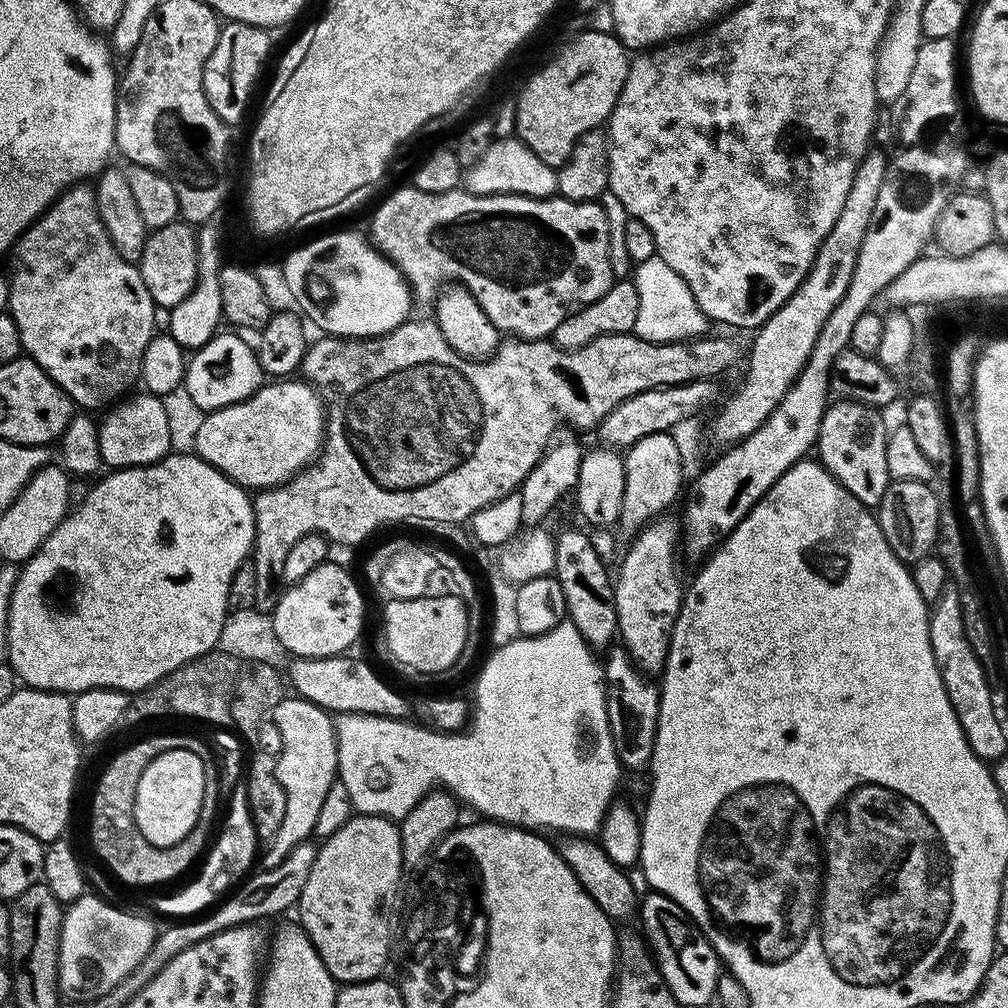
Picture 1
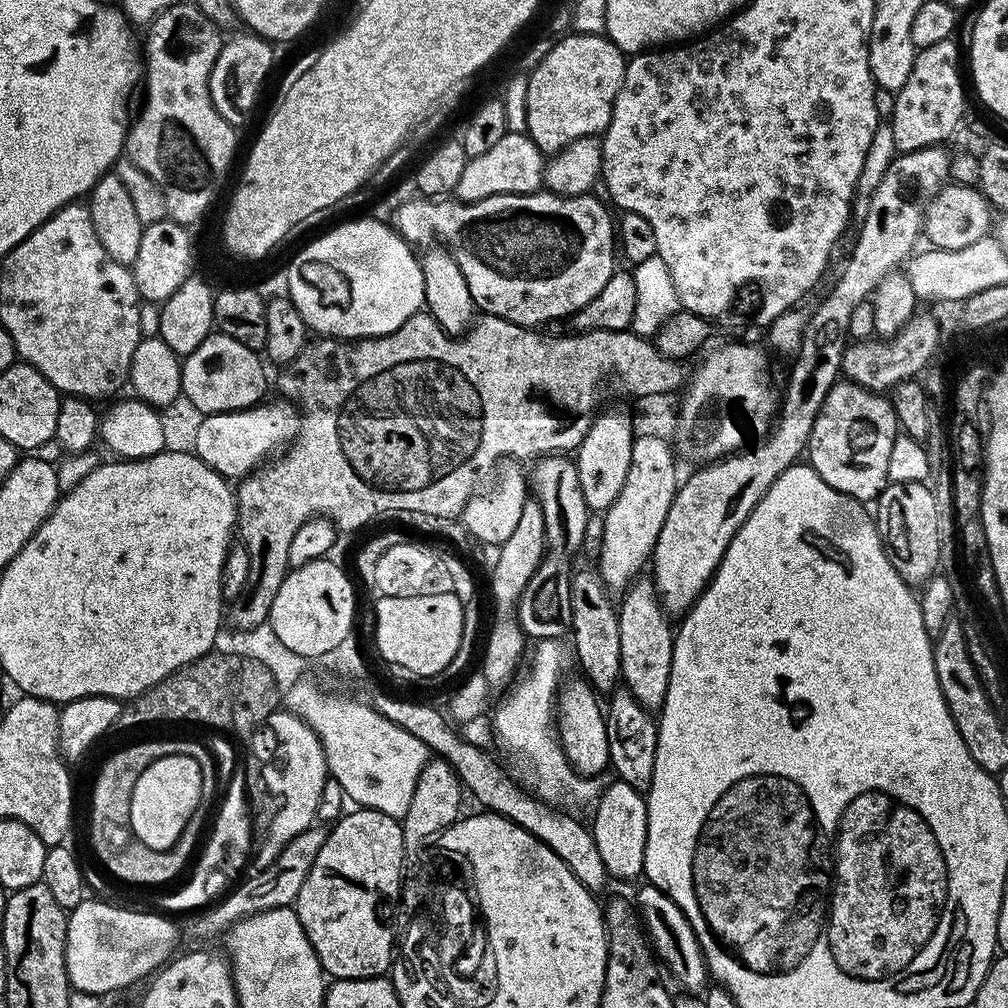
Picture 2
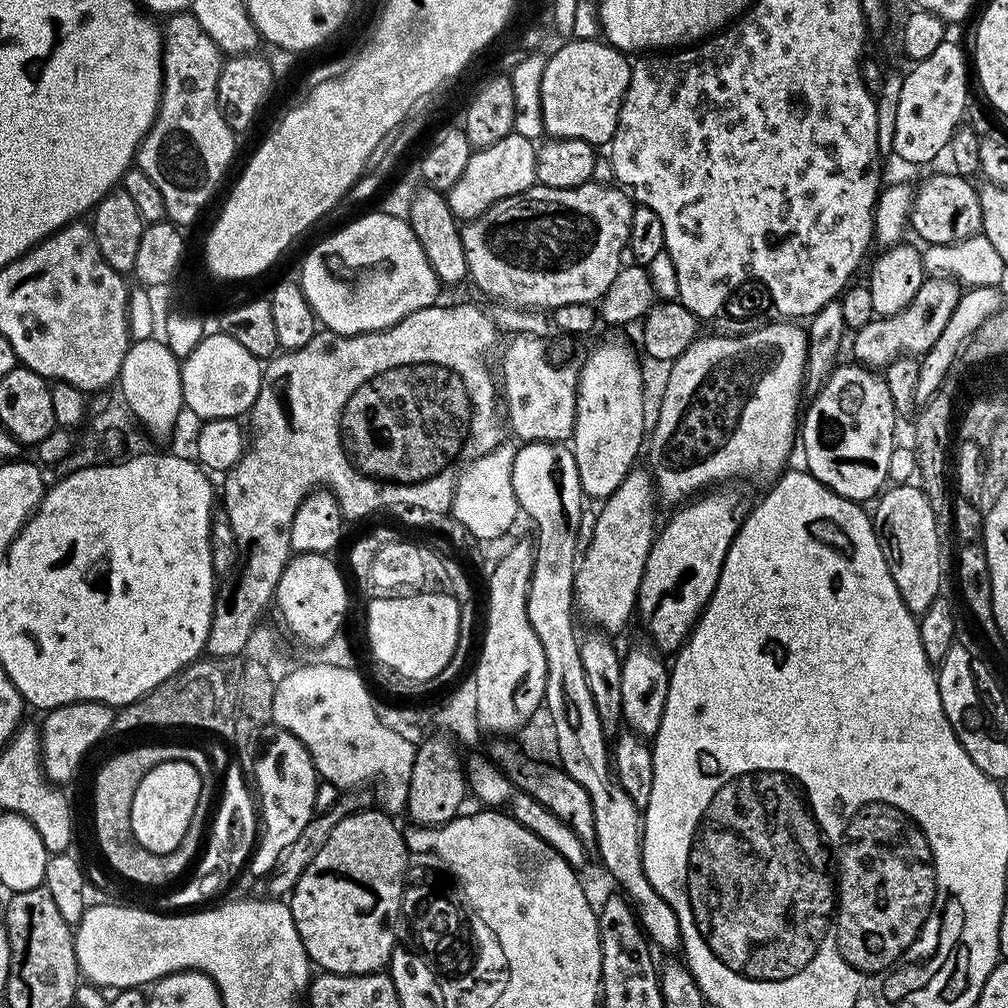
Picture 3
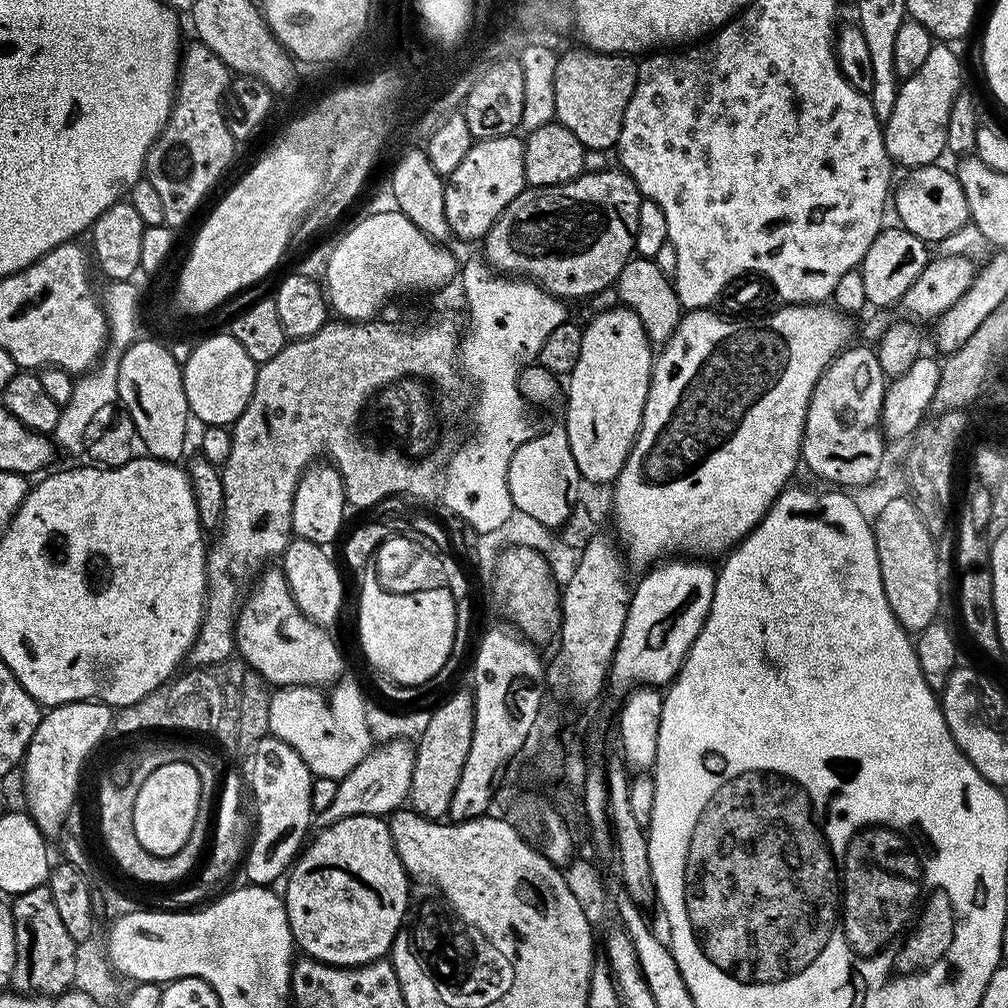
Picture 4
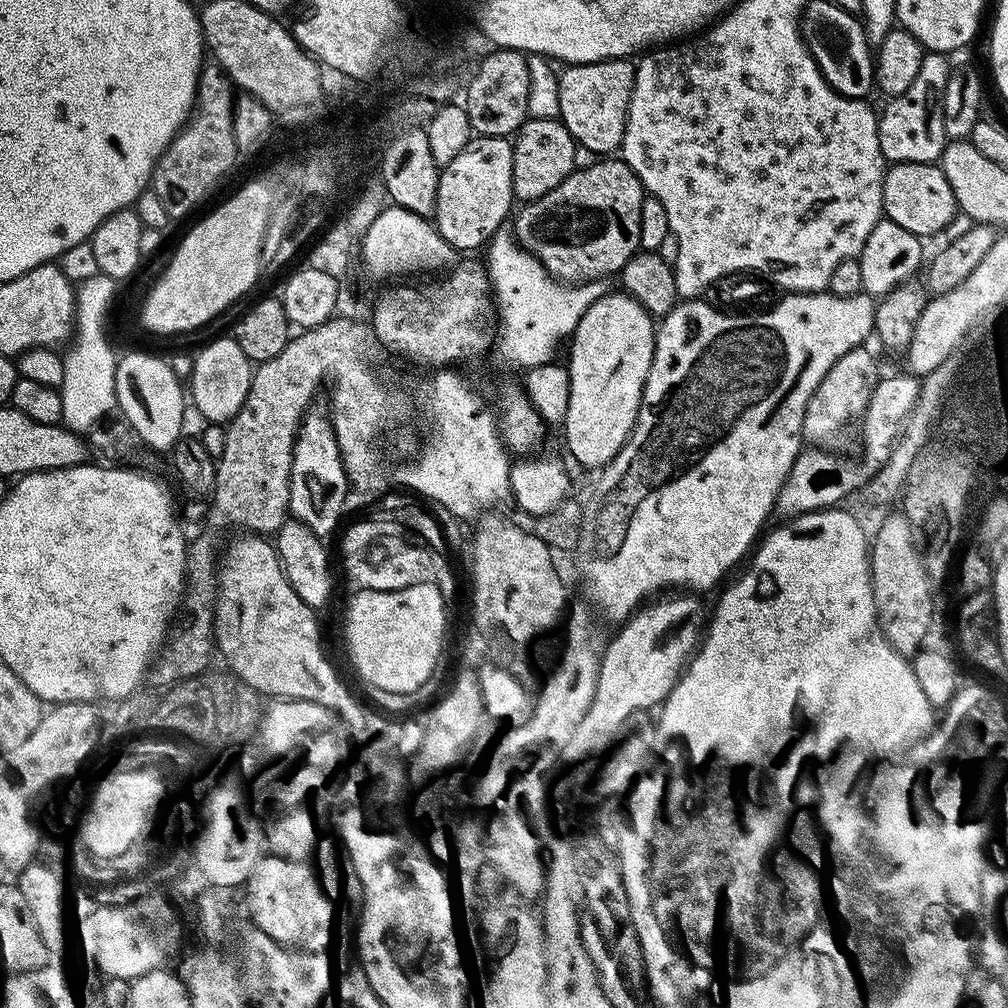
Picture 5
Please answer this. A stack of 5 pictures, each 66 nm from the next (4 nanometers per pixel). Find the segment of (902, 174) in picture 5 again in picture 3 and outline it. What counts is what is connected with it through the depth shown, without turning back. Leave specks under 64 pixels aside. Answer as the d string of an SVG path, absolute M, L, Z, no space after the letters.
M948 172L926 177L920 188L918 184L912 197L910 228L924 239L925 245L956 244L960 240L981 235L984 227L977 185L972 185L971 179Z

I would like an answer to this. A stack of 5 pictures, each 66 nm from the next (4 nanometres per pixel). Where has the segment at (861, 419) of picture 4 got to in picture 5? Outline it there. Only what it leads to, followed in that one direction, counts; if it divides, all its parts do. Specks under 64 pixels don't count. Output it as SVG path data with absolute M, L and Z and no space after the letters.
M867 347L851 348L822 378L822 382L814 390L808 400L808 405L804 411L804 427L806 433L813 445L821 449L838 450L838 447L846 447L848 436L852 428L844 424L852 415L856 418L863 417L866 406L872 397L872 391L876 388L878 373L876 373L876 360L867 352Z

